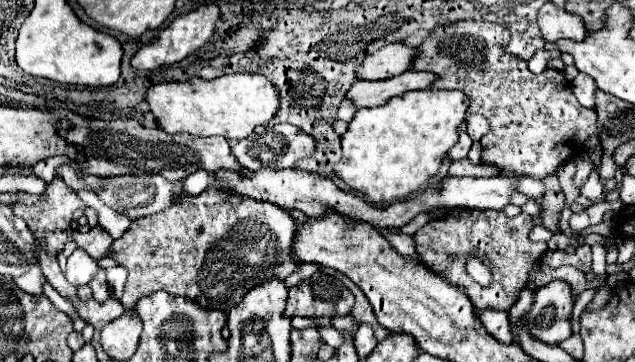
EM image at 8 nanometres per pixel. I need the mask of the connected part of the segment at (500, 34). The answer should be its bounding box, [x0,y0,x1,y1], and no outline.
[411,19,597,179]

